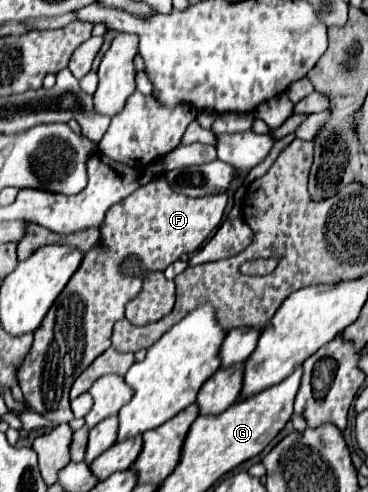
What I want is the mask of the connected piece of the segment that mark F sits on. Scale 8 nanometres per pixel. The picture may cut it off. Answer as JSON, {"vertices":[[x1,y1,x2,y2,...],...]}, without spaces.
{"vertices":[[163,177,139,187,135,193,125,197,121,203,115,203,107,215,105,223,101,227,101,245,93,247,81,261,75,275,69,279,67,287,63,289,63,295,55,299,51,311,47,313,47,319,39,325,35,331,35,341,25,357,21,369,19,369,19,387,29,403,29,407,37,413,41,413,45,419,49,419,53,425,69,423,73,419,73,411,69,405,69,389,73,381,81,375,81,371,88,367,105,349,111,345,111,329,115,321,125,319,125,305,135,299,141,293,141,279,137,275,121,275,119,273,119,261,123,261,127,255,137,255,147,269,165,269,173,261,177,261,183,253,197,251,203,241,211,235,211,231,221,223,223,211,227,205,227,195,205,195,205,197,185,197,179,193,173,193]]}

